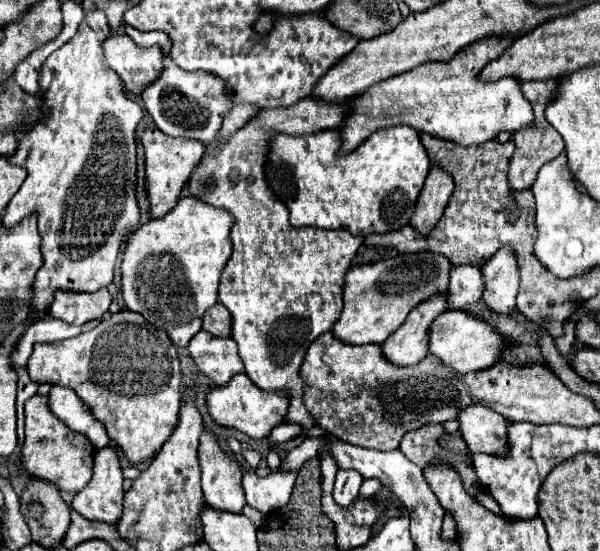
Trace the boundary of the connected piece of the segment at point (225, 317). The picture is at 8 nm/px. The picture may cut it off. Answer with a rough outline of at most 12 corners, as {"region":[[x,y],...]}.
{"region":[[216,303],[206,311],[202,329],[230,337],[230,313]]}

